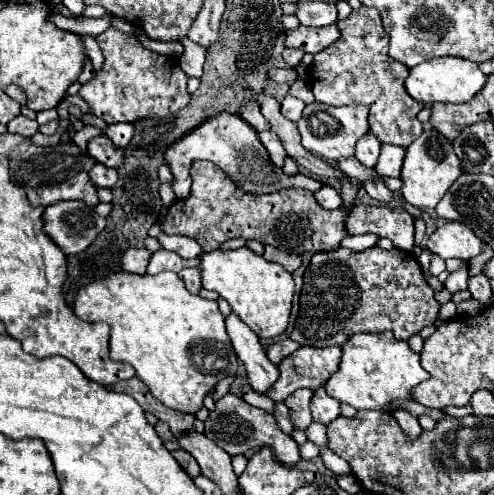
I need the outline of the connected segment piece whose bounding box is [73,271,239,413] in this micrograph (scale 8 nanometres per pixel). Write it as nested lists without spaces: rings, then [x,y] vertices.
[[[119,271],[115,275],[103,277],[103,281],[89,283],[77,291],[73,301],[73,313],[89,323],[105,321],[111,325],[111,359],[129,363],[135,367],[137,377],[145,381],[145,385],[155,393],[155,397],[171,409],[183,413],[195,413],[203,407],[205,395],[227,375],[237,373],[237,355],[229,341],[225,327],[225,319],[217,307],[217,301],[203,299],[199,295],[191,295],[177,273],[165,271],[159,275],[137,275]]]

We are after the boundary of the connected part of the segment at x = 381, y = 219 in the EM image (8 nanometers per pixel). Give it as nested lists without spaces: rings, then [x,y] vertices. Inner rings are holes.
[[[353,205],[347,217],[347,231],[349,235],[375,233],[391,239],[403,251],[413,249],[413,217],[403,207]]]

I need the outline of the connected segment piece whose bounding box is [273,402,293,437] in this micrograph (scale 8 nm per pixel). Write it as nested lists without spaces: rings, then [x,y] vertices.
[[[283,402],[275,403],[275,410],[273,415],[275,416],[279,427],[281,427],[281,431],[285,433],[285,435],[293,435],[293,425],[291,420],[289,419],[289,410],[287,406]]]

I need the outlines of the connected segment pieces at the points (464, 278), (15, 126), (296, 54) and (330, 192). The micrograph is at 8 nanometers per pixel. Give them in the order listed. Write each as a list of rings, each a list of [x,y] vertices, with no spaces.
[[[464,266],[461,269],[450,273],[444,285],[447,290],[453,295],[457,292],[467,289],[468,279],[468,267]]]
[[[17,115],[15,119],[11,119],[7,123],[7,131],[9,133],[17,133],[17,135],[25,135],[25,137],[33,137],[37,133],[37,121],[31,121],[23,115]]]
[[[285,49],[283,51],[283,59],[285,59],[285,63],[289,65],[289,67],[297,67],[299,63],[301,63],[301,59],[303,59],[303,51],[301,49]]]
[[[323,185],[323,187],[315,193],[315,199],[319,201],[319,205],[321,205],[323,209],[337,209],[337,207],[341,205],[339,193],[337,193],[333,187],[329,187],[329,185]]]

